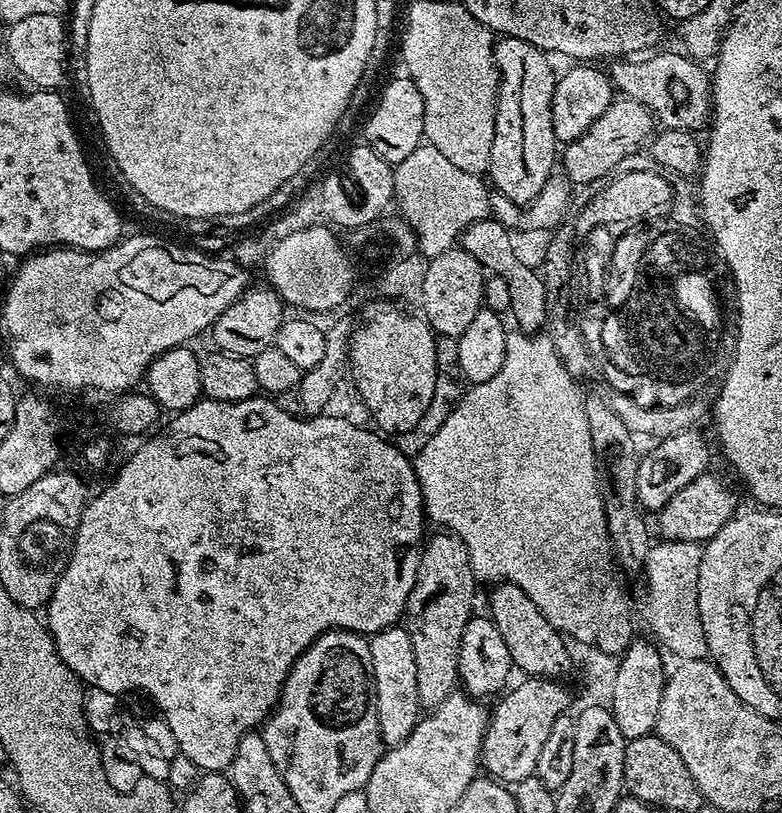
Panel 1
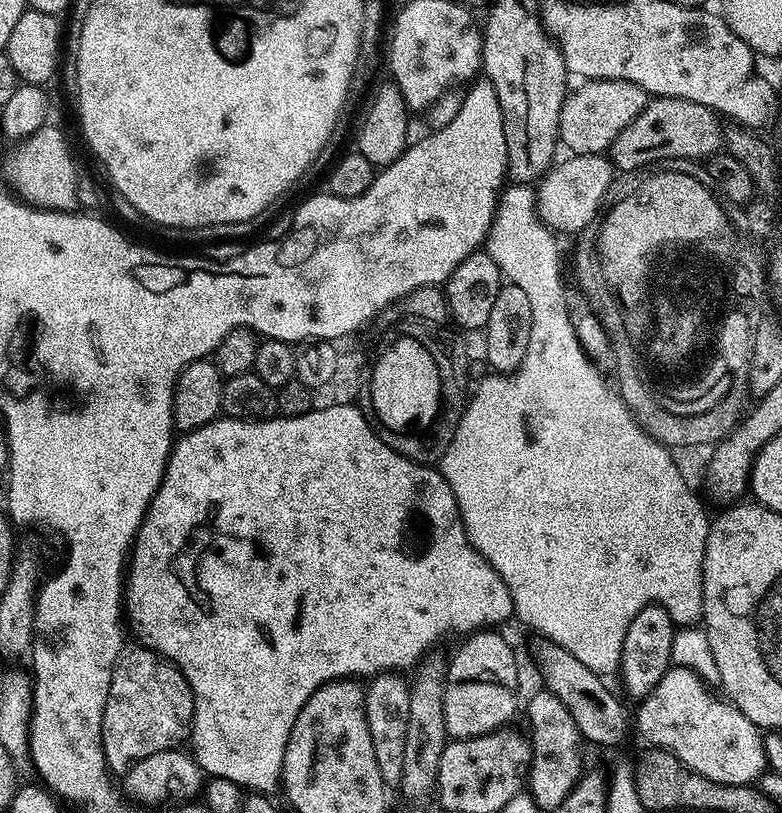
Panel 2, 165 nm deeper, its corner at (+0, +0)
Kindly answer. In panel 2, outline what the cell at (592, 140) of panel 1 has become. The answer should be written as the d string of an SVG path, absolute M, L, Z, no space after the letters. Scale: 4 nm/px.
M658 96L649 99L647 106L618 134L616 141L612 143L610 149L610 159L617 169L624 172L636 172L639 168L655 166L660 160L666 158L686 158L687 160L707 161L709 158L717 155L721 151L722 145L726 140L726 132L722 127L721 117L713 112L711 108L702 106L698 102L690 102L686 98L670 98L669 96Z

